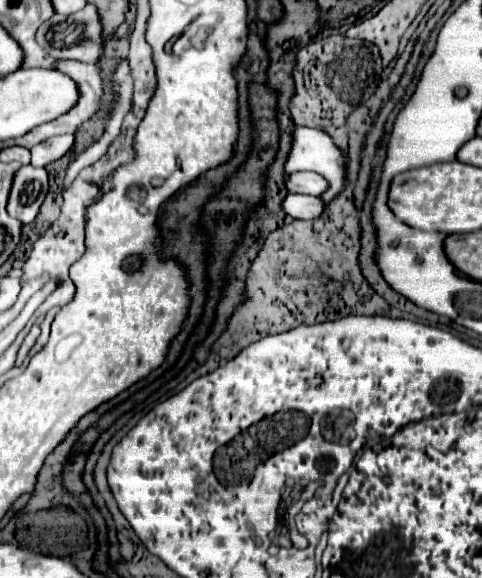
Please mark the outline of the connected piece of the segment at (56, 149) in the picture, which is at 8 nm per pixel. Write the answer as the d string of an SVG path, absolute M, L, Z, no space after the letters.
M72 134L46 138L44 142L32 146L32 150L30 150L30 154L32 154L30 164L32 166L46 166L46 164L62 158L72 146L74 146L74 136Z

